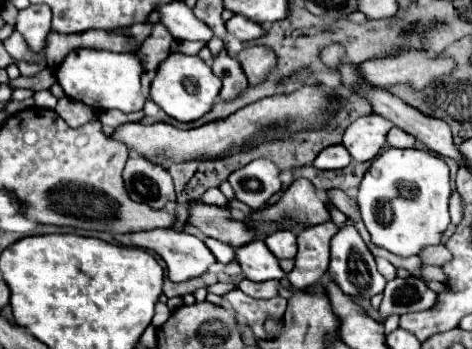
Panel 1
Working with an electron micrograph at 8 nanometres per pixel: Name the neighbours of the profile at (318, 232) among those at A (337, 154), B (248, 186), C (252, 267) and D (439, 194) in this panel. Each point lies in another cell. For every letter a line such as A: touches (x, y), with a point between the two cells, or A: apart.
A: apart
B: apart
C: touches (281, 268)
D: apart

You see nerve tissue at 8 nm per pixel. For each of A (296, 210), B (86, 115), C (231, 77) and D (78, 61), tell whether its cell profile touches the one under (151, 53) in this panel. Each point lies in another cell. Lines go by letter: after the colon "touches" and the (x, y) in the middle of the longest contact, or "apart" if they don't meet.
A: apart
B: apart
C: apart
D: touches (142, 60)

